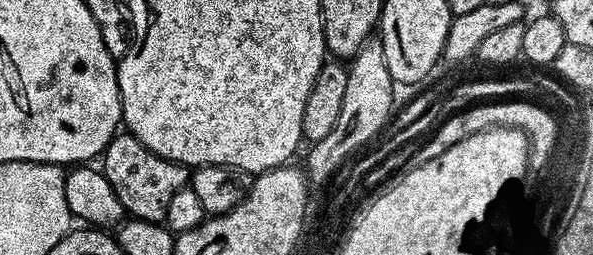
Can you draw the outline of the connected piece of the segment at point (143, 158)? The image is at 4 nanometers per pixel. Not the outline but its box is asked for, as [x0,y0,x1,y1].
[101,133,189,223]

